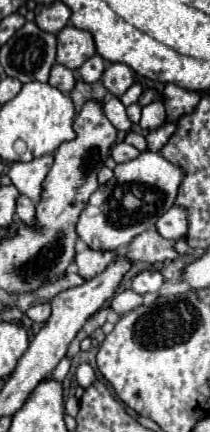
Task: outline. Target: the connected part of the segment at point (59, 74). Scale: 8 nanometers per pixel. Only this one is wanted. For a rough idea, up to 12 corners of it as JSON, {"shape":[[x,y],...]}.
{"shape":[[54,64],[48,84],[68,94],[76,84],[74,72]]}

